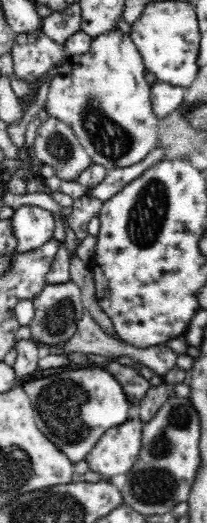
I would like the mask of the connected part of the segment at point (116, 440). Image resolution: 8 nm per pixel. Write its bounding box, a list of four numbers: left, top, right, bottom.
[85,417,143,478]

